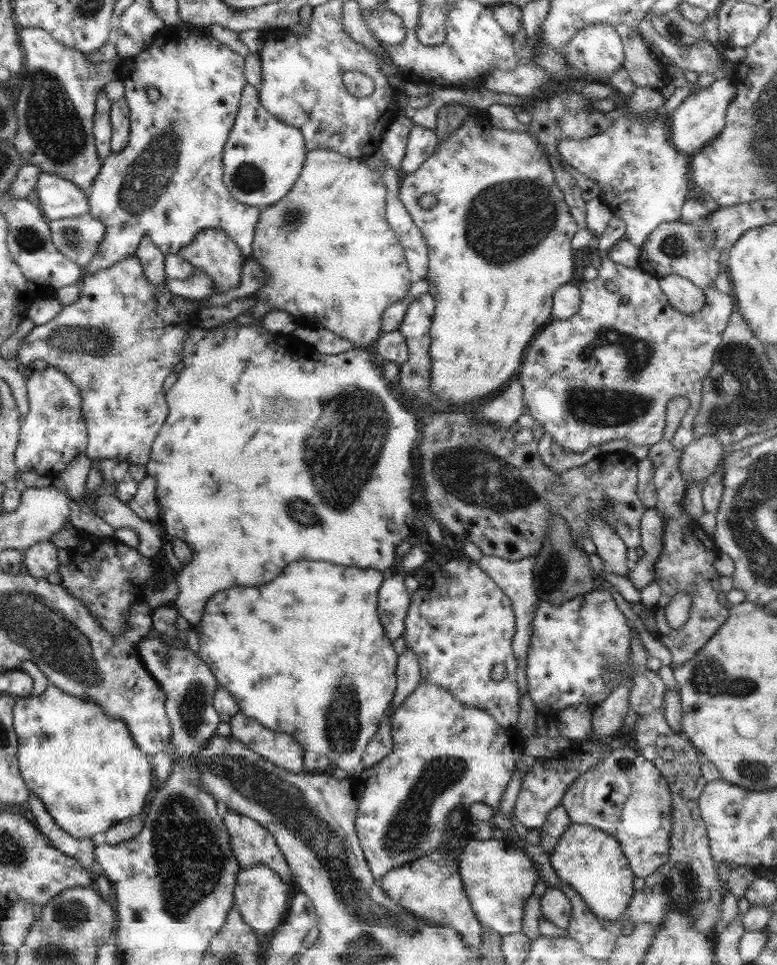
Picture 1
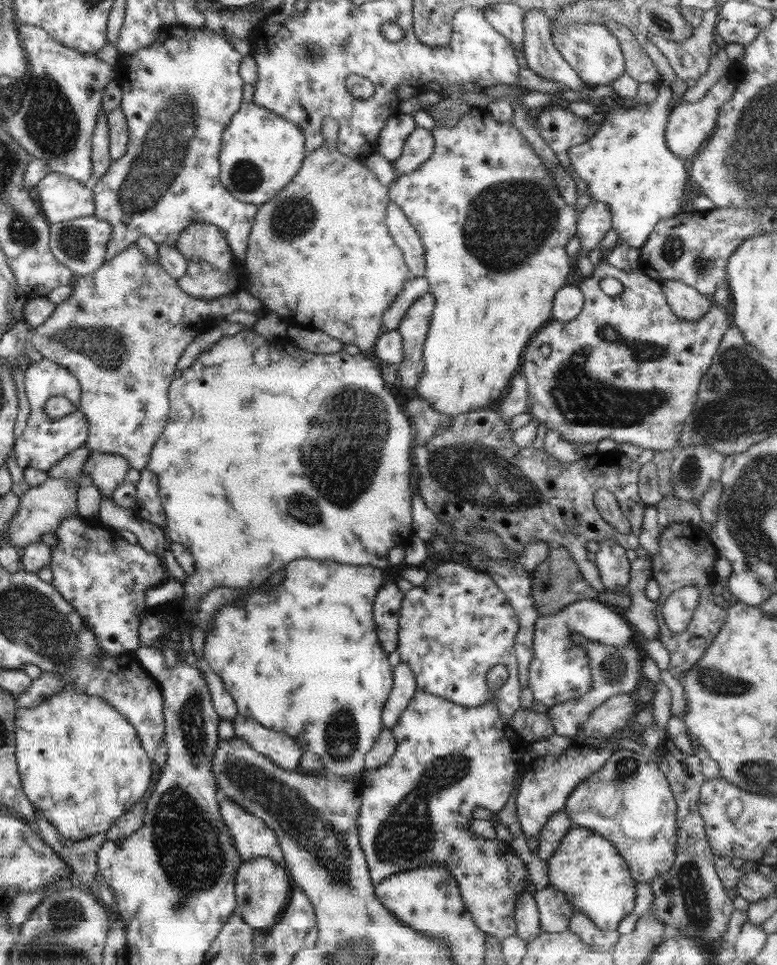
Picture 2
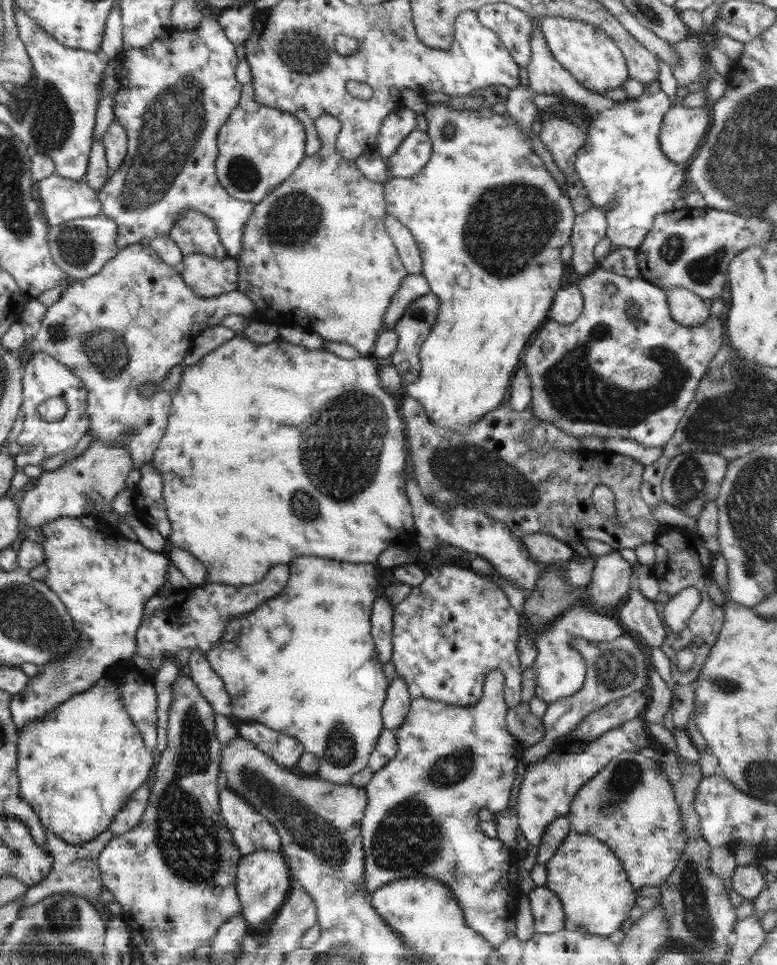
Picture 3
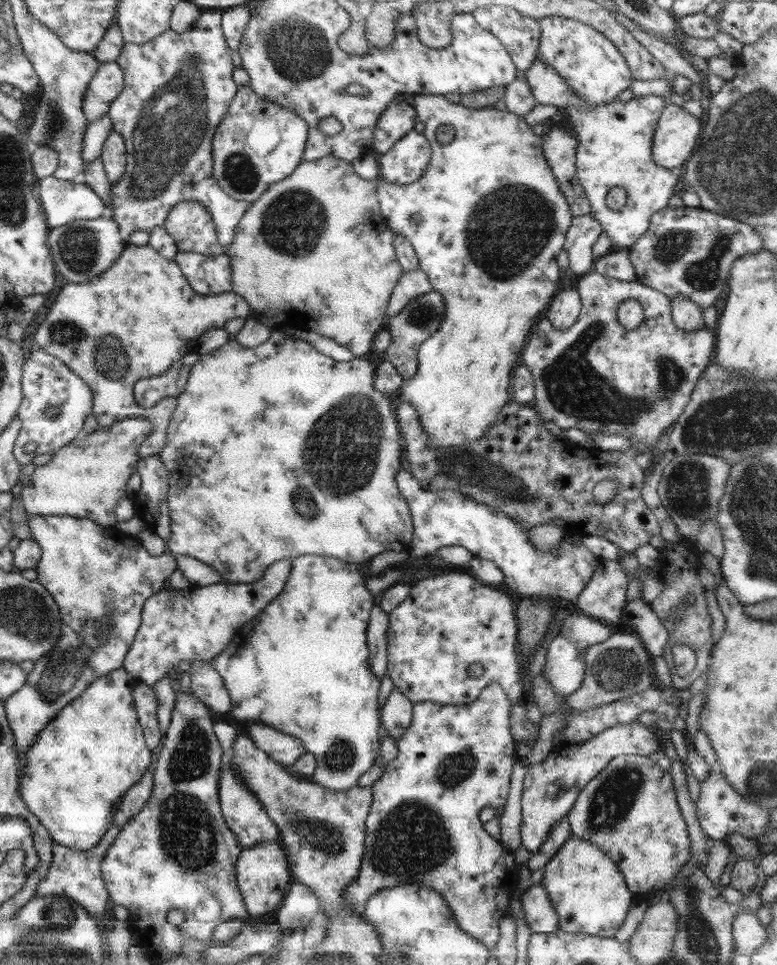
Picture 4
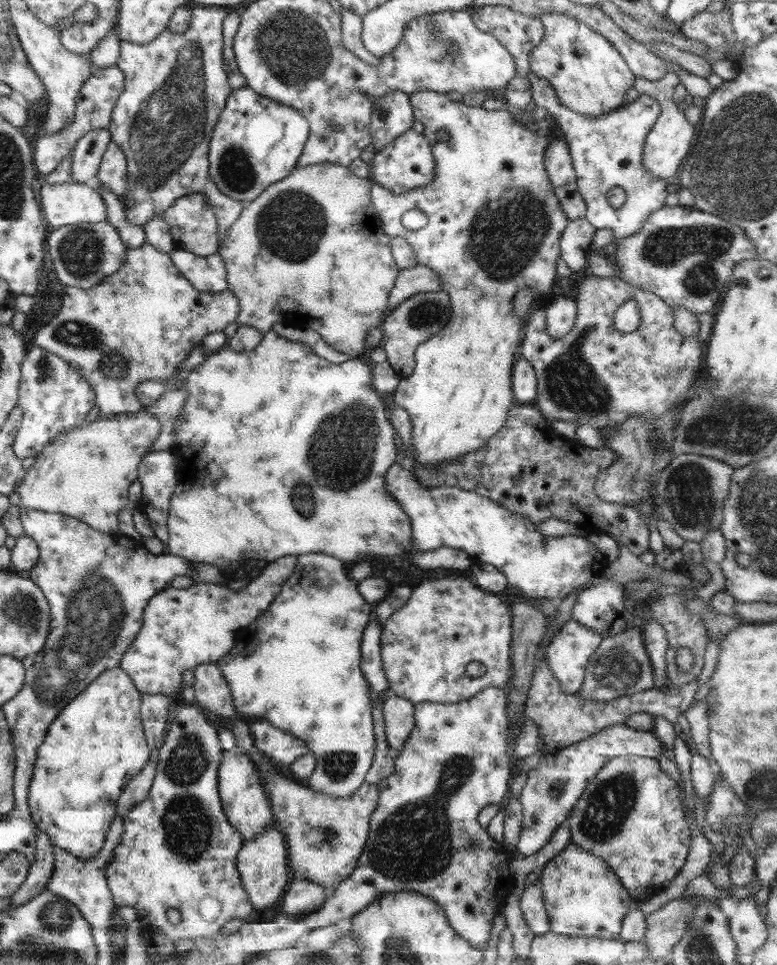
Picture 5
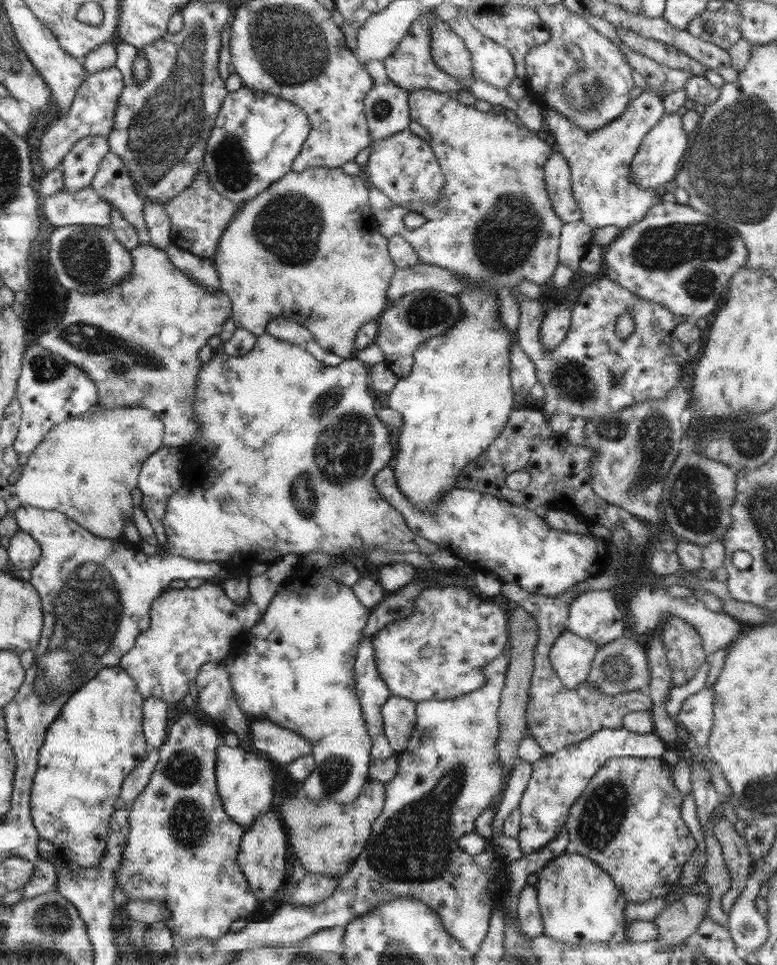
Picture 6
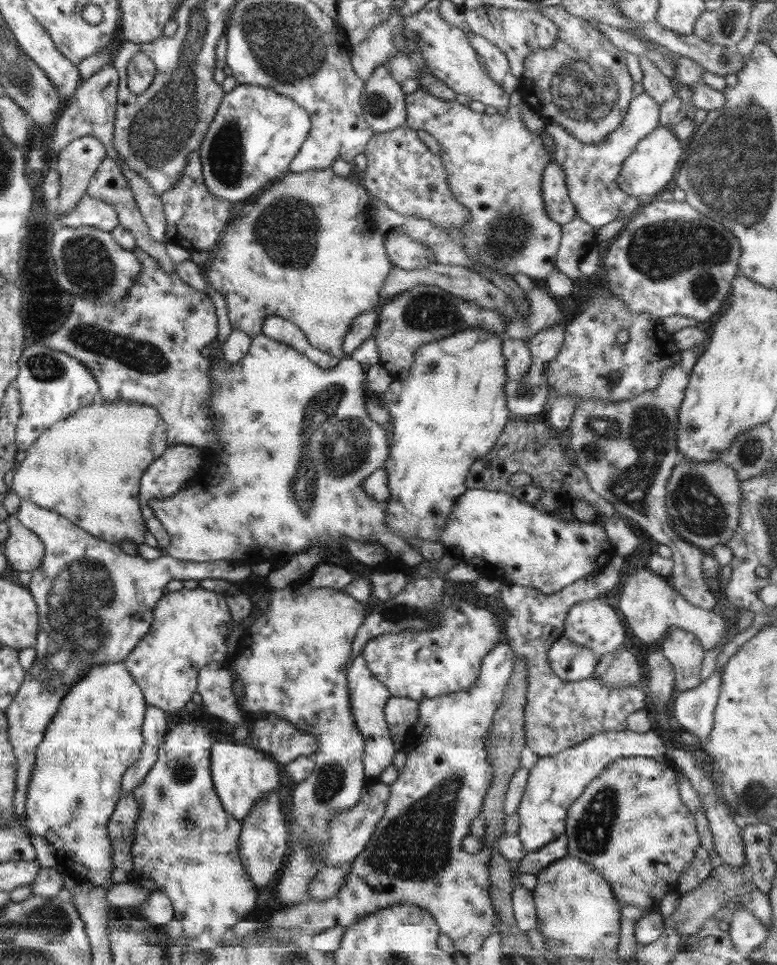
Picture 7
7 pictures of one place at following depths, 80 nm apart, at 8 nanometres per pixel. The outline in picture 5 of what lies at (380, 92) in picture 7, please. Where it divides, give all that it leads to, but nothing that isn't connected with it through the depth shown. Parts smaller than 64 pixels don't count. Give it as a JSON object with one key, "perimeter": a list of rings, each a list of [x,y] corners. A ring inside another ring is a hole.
{"perimeter":[[[343,8],[340,29],[342,42],[346,50],[351,51],[356,57],[368,64],[377,64],[379,62],[379,58],[368,52],[361,41],[363,16],[358,16],[355,12]],[[395,90],[382,95],[374,102],[370,118],[370,135],[376,150],[384,149],[400,137],[400,134],[413,129],[416,123],[409,94]]]}

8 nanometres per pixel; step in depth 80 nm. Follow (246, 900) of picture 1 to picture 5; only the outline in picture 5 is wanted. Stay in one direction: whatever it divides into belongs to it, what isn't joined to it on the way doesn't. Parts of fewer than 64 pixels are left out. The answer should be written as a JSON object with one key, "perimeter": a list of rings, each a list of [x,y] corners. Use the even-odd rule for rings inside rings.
{"perimeter":[[[268,827],[262,834],[243,841],[238,852],[236,866],[244,890],[248,893],[253,909],[262,911],[270,905],[278,905],[283,901],[289,883],[293,879],[288,875],[289,862],[287,857],[287,844],[279,828]]]}

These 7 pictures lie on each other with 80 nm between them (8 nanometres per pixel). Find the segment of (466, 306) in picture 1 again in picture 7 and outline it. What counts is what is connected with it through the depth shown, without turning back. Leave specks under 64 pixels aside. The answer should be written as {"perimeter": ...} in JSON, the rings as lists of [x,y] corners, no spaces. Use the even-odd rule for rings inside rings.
{"perimeter":[[[421,86],[418,87],[418,90],[414,93],[406,95],[406,126],[414,131],[423,130],[430,136],[433,136],[442,146],[442,155],[438,156],[440,156],[444,172],[446,172],[449,189],[451,190],[453,197],[469,212],[469,222],[467,222],[465,226],[461,226],[461,228],[439,228],[439,226],[435,226],[429,218],[416,218],[406,216],[405,214],[398,214],[397,212],[394,212],[383,200],[373,197],[372,208],[375,210],[376,225],[378,226],[377,230],[380,235],[388,234],[388,232],[394,232],[396,227],[404,229],[404,234],[408,234],[408,238],[412,238],[412,240],[416,240],[416,242],[422,242],[426,248],[430,249],[433,252],[435,262],[441,265],[461,266],[475,270],[475,266],[480,263],[495,273],[503,274],[503,276],[523,274],[528,277],[533,277],[537,282],[544,282],[546,277],[556,270],[555,256],[560,248],[561,225],[554,222],[547,215],[546,209],[544,208],[544,199],[541,187],[544,170],[548,167],[548,164],[553,161],[551,146],[545,136],[532,134],[532,132],[524,126],[524,121],[520,118],[520,106],[523,102],[519,97],[519,91],[514,91],[510,96],[511,102],[510,106],[508,106],[508,114],[497,114],[494,110],[490,110],[485,113],[475,112],[470,110],[468,105],[464,106],[464,104],[460,104],[456,101],[451,102],[436,98],[434,95],[430,95],[430,93],[425,91]],[[467,328],[461,330],[452,336],[448,336],[444,339],[436,340],[434,342],[427,342],[416,349],[414,355],[414,362],[410,367],[410,372],[406,379],[399,380],[394,379],[389,386],[389,390],[384,393],[384,402],[386,402],[386,410],[391,416],[391,424],[394,431],[391,433],[392,446],[390,446],[390,454],[388,460],[384,463],[384,470],[387,472],[387,483],[390,489],[389,499],[386,500],[387,510],[387,525],[391,530],[395,532],[403,532],[403,534],[409,534],[409,536],[415,536],[420,540],[429,540],[430,542],[441,542],[439,539],[439,532],[443,529],[445,519],[451,513],[451,508],[456,504],[457,498],[464,494],[467,489],[465,486],[466,475],[469,474],[470,467],[480,460],[488,451],[496,444],[498,437],[502,434],[505,424],[511,418],[511,412],[506,406],[505,388],[506,382],[508,382],[508,375],[505,367],[505,358],[502,354],[504,336],[485,328]]]}

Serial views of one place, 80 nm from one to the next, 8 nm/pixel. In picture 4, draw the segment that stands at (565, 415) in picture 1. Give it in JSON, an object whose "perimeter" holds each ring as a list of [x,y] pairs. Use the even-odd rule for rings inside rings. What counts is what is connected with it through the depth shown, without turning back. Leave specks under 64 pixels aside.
{"perimeter":[[[592,270],[590,273],[582,275],[577,291],[581,298],[581,311],[576,322],[570,328],[558,330],[552,326],[552,323],[543,315],[532,325],[531,333],[527,338],[521,352],[520,363],[524,363],[532,373],[534,378],[535,397],[531,405],[544,421],[552,421],[560,428],[580,428],[587,433],[604,433],[604,434],[621,434],[623,436],[636,437],[639,441],[645,442],[650,446],[660,446],[659,438],[662,439],[664,434],[668,434],[670,428],[678,420],[681,412],[684,412],[686,405],[690,400],[692,391],[694,390],[698,380],[702,377],[704,369],[712,362],[713,352],[715,351],[715,332],[703,327],[702,329],[688,332],[678,328],[671,317],[671,300],[655,288],[644,286],[641,282],[616,280],[608,278],[603,274],[598,274]],[[624,300],[637,300],[643,308],[644,320],[642,324],[634,330],[626,330],[617,321],[617,310]]]}

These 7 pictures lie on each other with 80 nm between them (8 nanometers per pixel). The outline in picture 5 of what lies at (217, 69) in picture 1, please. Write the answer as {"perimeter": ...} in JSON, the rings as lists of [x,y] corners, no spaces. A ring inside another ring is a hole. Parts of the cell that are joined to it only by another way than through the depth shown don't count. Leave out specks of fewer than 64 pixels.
{"perimeter":[[[192,4],[191,8],[191,21],[189,27],[182,33],[173,33],[172,31],[161,32],[152,42],[148,44],[132,44],[131,42],[122,41],[120,43],[120,54],[115,64],[123,73],[125,73],[125,87],[120,97],[116,100],[116,107],[112,110],[112,121],[108,126],[110,131],[111,140],[120,147],[120,150],[127,158],[127,191],[123,196],[125,213],[129,223],[144,226],[152,217],[163,216],[163,212],[174,204],[178,197],[191,195],[192,193],[200,193],[207,200],[209,205],[213,206],[217,221],[218,221],[218,238],[220,242],[224,242],[228,238],[230,226],[237,221],[243,209],[243,203],[233,198],[222,194],[216,184],[210,179],[210,164],[208,161],[208,149],[210,140],[213,136],[214,126],[220,118],[220,114],[224,111],[228,95],[231,94],[233,88],[229,85],[227,74],[228,62],[225,62],[223,57],[223,22],[228,13],[227,8],[221,6],[206,6]]]}

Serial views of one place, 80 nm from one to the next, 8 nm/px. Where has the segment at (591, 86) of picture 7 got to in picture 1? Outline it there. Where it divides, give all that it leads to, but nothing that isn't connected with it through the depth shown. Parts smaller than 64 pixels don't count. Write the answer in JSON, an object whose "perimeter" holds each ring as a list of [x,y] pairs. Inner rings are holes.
{"perimeter":[[[606,22],[584,26],[561,48],[562,55],[569,64],[578,70],[578,78],[589,78],[605,82],[618,69],[623,68],[624,51],[621,36],[612,24]]]}

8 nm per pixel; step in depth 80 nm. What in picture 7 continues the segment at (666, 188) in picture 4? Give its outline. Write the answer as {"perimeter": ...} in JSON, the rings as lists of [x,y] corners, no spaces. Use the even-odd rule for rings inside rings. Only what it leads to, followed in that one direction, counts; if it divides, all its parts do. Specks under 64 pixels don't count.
{"perimeter":[[[644,92],[638,95],[630,102],[624,121],[620,122],[620,127],[612,131],[604,141],[590,145],[578,141],[570,133],[566,133],[566,130],[556,122],[546,121],[545,137],[550,143],[553,161],[564,168],[568,194],[572,204],[576,207],[577,215],[596,230],[616,219],[624,219],[626,224],[642,208],[643,204],[639,198],[626,194],[618,187],[618,176],[620,176],[620,170],[624,168],[624,162],[636,150],[636,146],[660,124],[660,108],[661,105],[656,103],[649,94]]]}

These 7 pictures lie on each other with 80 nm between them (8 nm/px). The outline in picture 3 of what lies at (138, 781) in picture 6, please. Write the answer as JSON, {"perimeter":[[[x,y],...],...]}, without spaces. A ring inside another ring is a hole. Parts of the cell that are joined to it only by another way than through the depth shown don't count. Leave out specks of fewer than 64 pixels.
{"perimeter":[[[146,782],[131,794],[131,797],[124,803],[124,806],[116,814],[112,824],[109,826],[113,836],[124,834],[124,832],[132,830],[139,823],[148,806],[150,793],[151,788]]]}

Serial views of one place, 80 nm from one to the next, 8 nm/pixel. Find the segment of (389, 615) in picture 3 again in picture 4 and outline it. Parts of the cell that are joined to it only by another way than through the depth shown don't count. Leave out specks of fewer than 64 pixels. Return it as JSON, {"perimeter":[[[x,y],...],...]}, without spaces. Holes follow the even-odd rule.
{"perimeter":[[[380,606],[372,608],[368,628],[368,664],[378,678],[382,679],[387,674],[388,637],[387,630],[390,625],[389,614],[384,613]]]}

